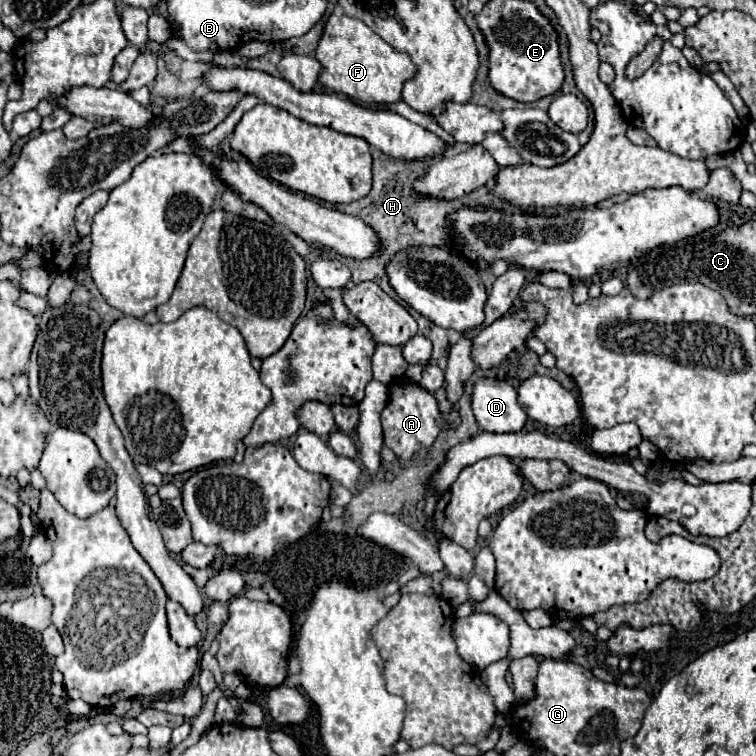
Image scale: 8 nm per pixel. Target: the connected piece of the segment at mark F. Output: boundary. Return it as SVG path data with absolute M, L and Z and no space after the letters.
M335 12L325 22L323 36L315 48L315 58L321 62L319 82L325 88L363 104L401 100L403 84L417 72L415 64L405 52L389 46L361 20Z

